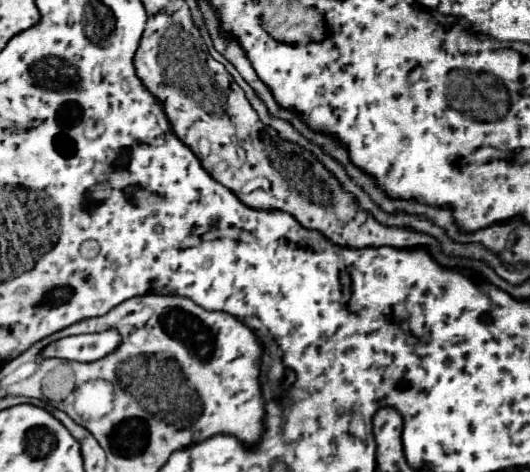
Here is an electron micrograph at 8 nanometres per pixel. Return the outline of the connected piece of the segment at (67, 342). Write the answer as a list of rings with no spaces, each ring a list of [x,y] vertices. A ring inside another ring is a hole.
[[[103,331],[93,335],[73,335],[51,341],[41,349],[43,357],[63,357],[69,361],[83,361],[91,363],[103,359],[119,345],[121,337],[115,331]]]

